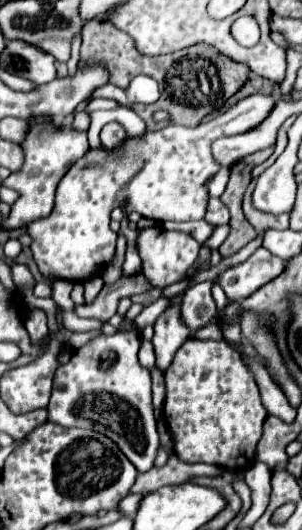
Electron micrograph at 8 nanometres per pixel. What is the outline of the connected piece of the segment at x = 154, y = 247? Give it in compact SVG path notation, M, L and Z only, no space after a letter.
M158 226L141 231L137 239L137 247L139 247L144 275L149 277L151 283L155 283L155 287L159 289L185 279L201 249L201 245L193 241L189 234L181 231L168 231Z

